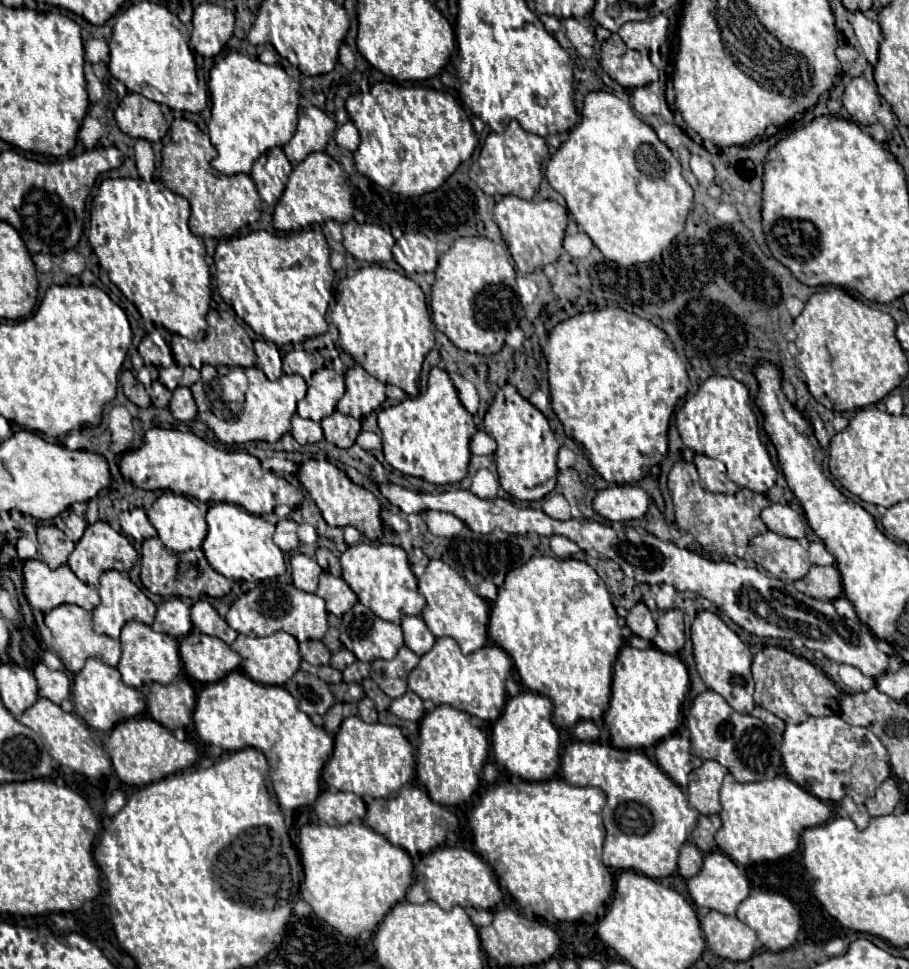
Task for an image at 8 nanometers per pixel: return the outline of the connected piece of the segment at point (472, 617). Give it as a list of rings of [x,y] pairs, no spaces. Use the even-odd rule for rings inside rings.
[[[430,560],[424,574],[418,578],[418,592],[426,598],[426,608],[422,610],[422,618],[436,638],[444,638],[444,636],[454,638],[462,654],[472,654],[486,644],[490,604],[482,600],[468,586],[468,582],[458,572],[454,572],[448,564],[444,564],[442,560]]]

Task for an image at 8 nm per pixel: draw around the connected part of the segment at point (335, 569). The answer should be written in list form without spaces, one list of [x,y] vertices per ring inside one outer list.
[[[318,548],[316,550],[316,562],[320,564],[322,570],[334,574],[334,576],[342,576],[342,568],[340,568],[340,560],[336,558],[334,552],[330,552],[328,548]]]

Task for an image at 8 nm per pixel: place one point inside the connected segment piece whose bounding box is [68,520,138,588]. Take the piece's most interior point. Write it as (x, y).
(101, 548)

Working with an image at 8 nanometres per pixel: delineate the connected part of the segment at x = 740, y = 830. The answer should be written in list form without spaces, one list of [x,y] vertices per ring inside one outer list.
[[[726,774],[720,788],[720,818],[722,828],[716,832],[716,844],[738,864],[772,862],[792,854],[800,846],[800,834],[806,828],[824,824],[832,816],[832,808],[796,786],[784,776],[766,782],[740,784],[732,774]]]

